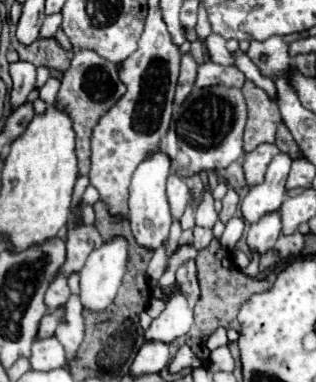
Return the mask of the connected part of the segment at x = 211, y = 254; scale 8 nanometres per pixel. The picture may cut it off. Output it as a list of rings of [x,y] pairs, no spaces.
[[[213,238],[207,248],[203,248],[201,252],[197,252],[195,264],[197,264],[197,276],[199,276],[199,286],[201,286],[201,296],[199,296],[199,300],[197,300],[197,304],[195,304],[195,322],[193,322],[189,334],[185,334],[183,338],[173,340],[173,342],[169,344],[169,348],[171,348],[171,356],[173,356],[179,346],[189,344],[191,350],[195,350],[199,358],[207,360],[207,358],[209,358],[209,350],[207,350],[207,346],[205,346],[207,338],[209,338],[219,326],[237,328],[237,312],[239,312],[241,302],[245,302],[245,298],[249,298],[253,292],[267,290],[267,288],[273,284],[273,274],[271,274],[271,282],[269,282],[269,276],[263,278],[263,280],[247,278],[243,272],[239,272],[237,266],[233,266],[231,252],[227,252],[227,250],[219,244],[219,238]]]

